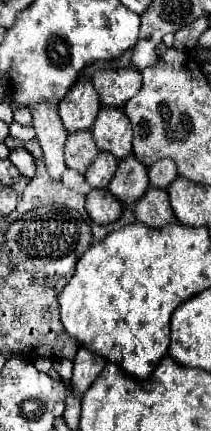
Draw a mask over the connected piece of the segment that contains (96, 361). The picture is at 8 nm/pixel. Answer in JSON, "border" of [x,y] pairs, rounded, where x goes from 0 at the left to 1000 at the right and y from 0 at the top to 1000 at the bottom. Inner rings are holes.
{"border":[[[374,807],[365,831],[355,831],[346,872],[336,872],[336,896],[346,896],[346,905],[365,905],[374,923],[393,919],[403,905],[422,905],[422,896],[450,886],[450,877],[469,872],[469,863],[488,858],[498,845],[507,840],[479,826],[460,826],[403,807]]]}

